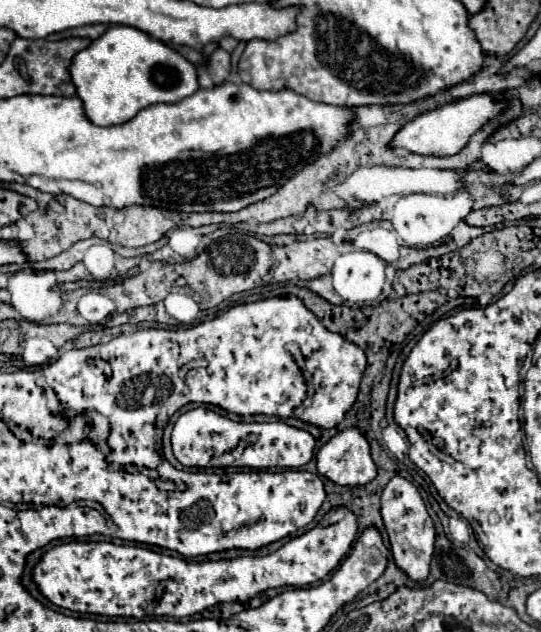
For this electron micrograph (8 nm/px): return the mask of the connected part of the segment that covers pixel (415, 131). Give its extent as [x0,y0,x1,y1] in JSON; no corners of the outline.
[394,92,508,156]

